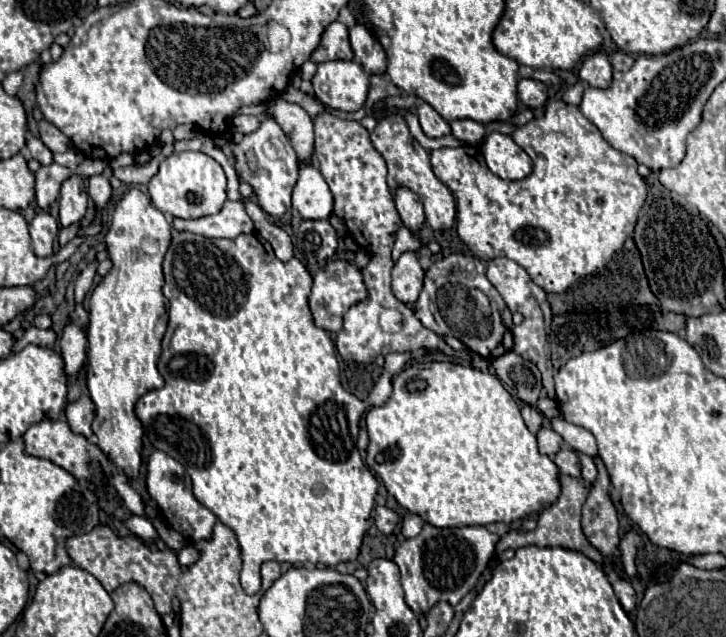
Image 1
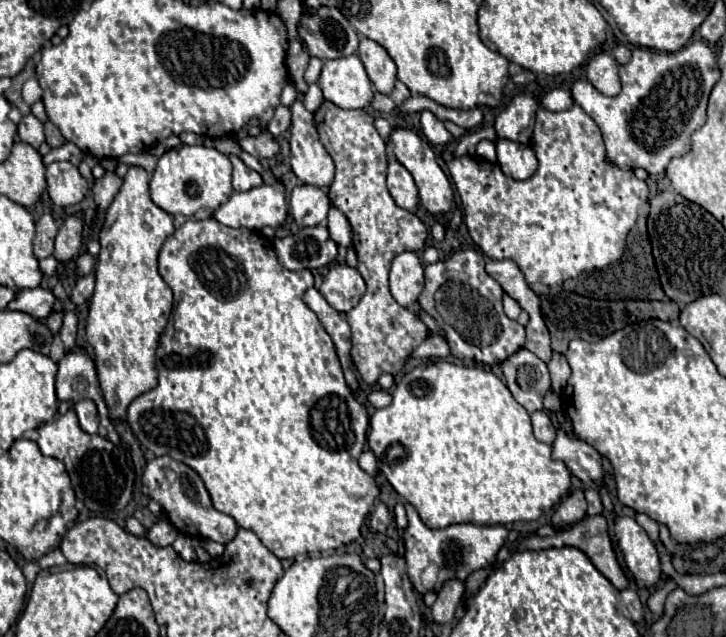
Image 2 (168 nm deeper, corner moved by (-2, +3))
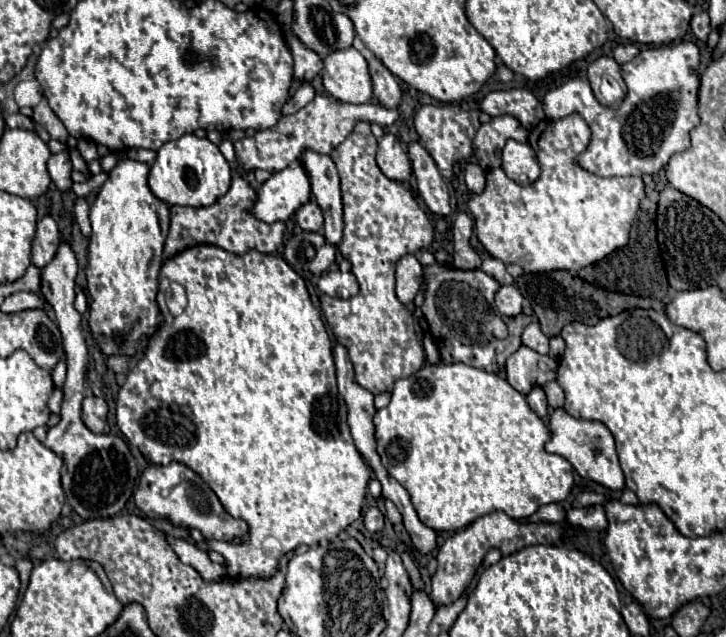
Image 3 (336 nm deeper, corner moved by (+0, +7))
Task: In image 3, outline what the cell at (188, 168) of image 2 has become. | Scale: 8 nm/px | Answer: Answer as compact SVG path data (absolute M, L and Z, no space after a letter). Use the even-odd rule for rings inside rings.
M182 135L178 139L166 141L158 151L150 167L148 185L152 193L170 205L188 205L188 207L208 207L218 197L226 195L232 181L232 167L220 153L218 145L200 139L196 135Z

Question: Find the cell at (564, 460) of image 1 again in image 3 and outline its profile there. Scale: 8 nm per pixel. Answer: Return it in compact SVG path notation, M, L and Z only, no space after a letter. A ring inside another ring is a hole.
M554 409L548 425L552 429L552 439L546 443L548 453L568 459L572 467L578 471L578 475L584 479L592 479L612 491L624 489L624 473L618 463L614 437L604 423L590 421L590 419L574 419L564 409Z

